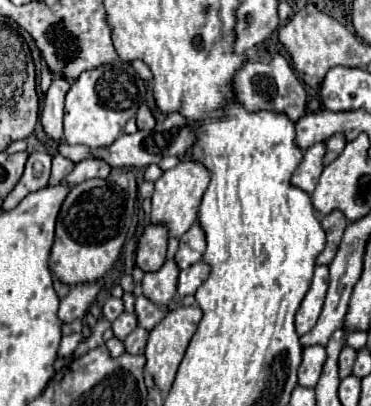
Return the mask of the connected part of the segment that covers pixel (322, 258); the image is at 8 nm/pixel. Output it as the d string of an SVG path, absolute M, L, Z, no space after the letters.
M331 211L329 215L323 217L321 227L327 233L327 243L325 243L323 253L317 257L317 265L329 265L337 253L337 247L341 243L341 235L345 233L347 219L345 219L345 215L341 215L341 211Z

